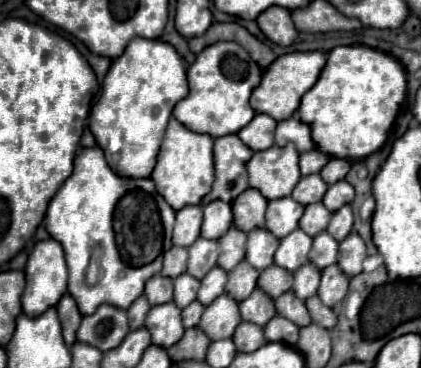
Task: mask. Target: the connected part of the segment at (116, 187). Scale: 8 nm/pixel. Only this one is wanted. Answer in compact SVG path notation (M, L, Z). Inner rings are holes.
M98 147L78 151L72 175L62 183L46 211L46 231L62 245L66 253L68 293L76 299L76 305L82 315L94 313L94 309L102 303L118 305L118 309L128 309L144 293L144 283L154 277L154 273L160 273L162 253L172 247L172 227L174 209L158 195L154 181L118 177L106 165L104 153Z

